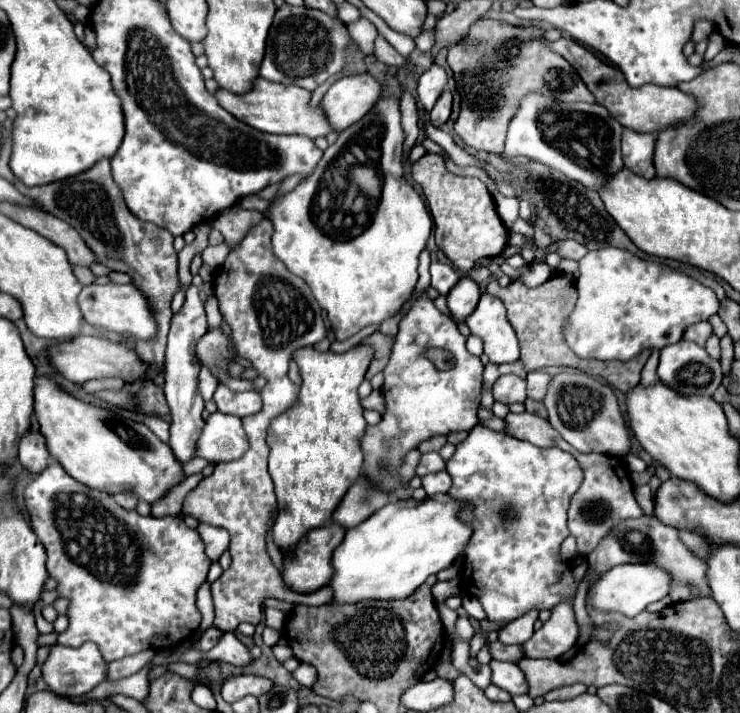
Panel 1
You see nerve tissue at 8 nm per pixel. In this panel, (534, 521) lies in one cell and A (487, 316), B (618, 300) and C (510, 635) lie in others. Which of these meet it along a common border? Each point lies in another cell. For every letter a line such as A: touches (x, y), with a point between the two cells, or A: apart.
A: apart
B: apart
C: touches (522, 614)

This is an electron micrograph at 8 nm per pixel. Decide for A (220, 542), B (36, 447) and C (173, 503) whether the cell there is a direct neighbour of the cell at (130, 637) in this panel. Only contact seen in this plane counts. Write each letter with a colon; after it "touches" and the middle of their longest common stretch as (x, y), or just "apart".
A: touches (203, 545)
B: touches (45, 468)
C: touches (163, 516)

